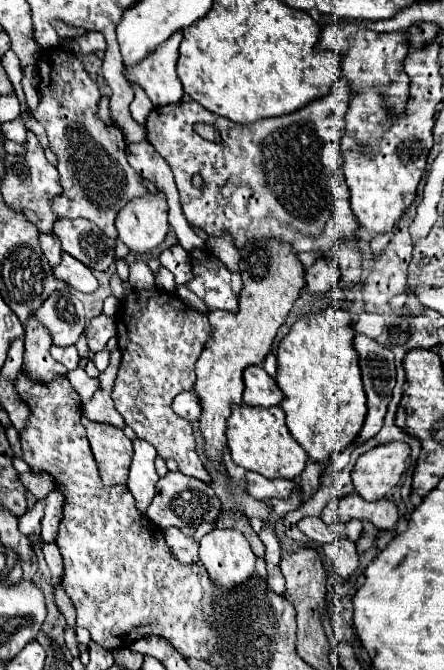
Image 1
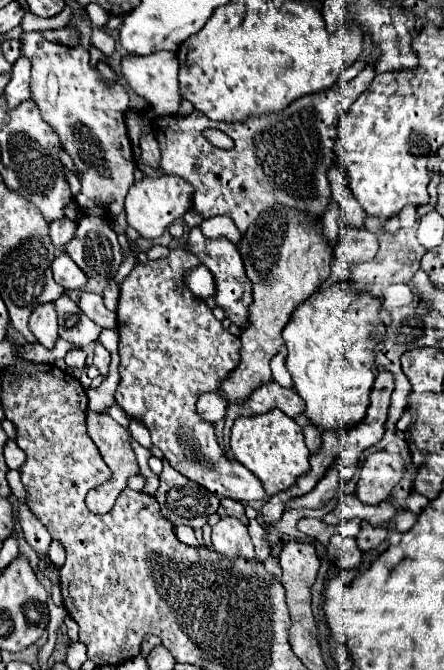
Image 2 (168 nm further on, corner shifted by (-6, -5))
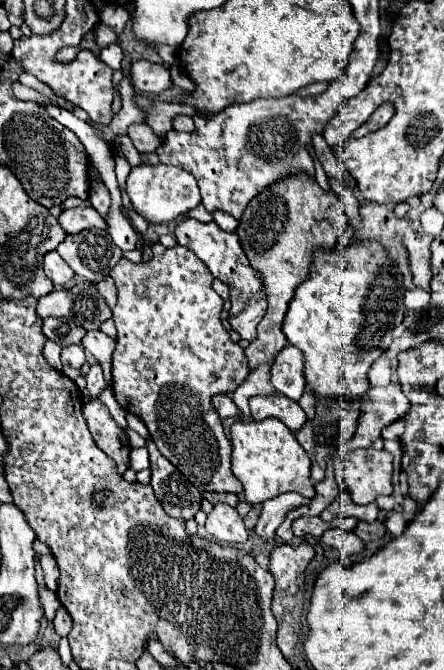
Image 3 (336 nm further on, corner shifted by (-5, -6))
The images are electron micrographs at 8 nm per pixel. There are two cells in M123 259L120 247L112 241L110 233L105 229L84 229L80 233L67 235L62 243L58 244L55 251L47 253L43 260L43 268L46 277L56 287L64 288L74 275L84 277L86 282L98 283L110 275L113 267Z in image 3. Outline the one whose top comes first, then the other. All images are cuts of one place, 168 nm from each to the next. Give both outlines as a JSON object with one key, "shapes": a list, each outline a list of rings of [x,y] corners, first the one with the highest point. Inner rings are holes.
{"shapes":[[[[84,229],[80,233],[67,235],[62,243],[58,244],[58,255],[63,262],[74,271],[74,274],[84,277],[86,282],[98,283],[110,275],[113,267],[123,259],[123,252],[120,247],[112,241],[110,233],[105,229]]],[[[56,250],[50,251],[45,255],[43,268],[46,277],[50,279],[50,282],[53,283],[56,289],[64,288],[68,281],[71,281],[75,275],[66,262],[63,262],[62,257],[58,255]]]]}

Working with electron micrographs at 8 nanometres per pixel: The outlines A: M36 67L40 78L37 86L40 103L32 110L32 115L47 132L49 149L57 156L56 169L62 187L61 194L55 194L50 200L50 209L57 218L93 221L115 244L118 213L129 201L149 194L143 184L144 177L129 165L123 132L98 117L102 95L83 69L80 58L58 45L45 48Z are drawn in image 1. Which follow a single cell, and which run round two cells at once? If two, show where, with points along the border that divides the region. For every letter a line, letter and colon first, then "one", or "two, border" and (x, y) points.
A: one

